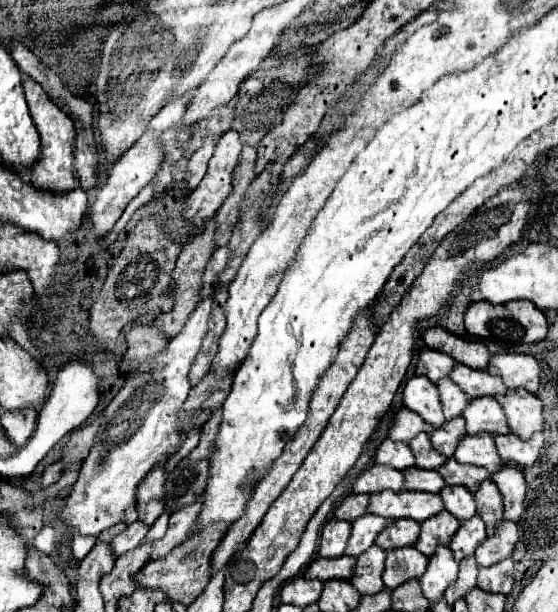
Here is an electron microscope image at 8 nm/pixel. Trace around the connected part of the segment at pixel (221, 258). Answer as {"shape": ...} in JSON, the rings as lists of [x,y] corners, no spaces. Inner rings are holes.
{"shape":[[[229,244],[215,250],[215,254],[213,254],[213,258],[211,258],[211,262],[209,262],[207,270],[205,270],[205,276],[203,276],[201,296],[211,294],[211,282],[215,280],[215,276],[217,276],[219,272],[223,272],[223,268],[225,268],[227,262],[229,262],[229,258],[231,258],[231,248],[229,248]]]}

